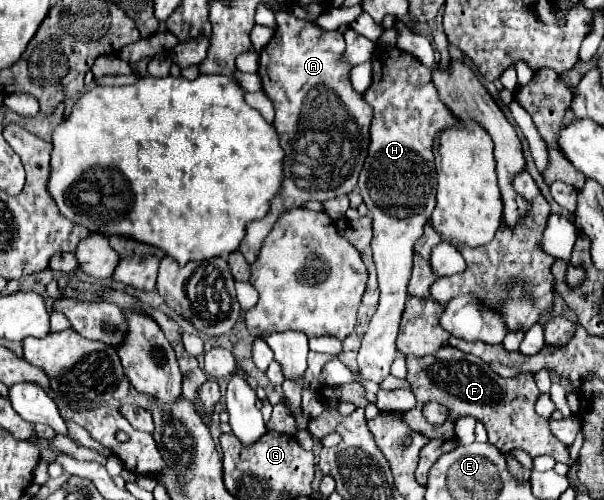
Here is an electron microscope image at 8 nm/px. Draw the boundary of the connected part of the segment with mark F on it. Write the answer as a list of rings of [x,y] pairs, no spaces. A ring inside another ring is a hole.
[[[444,346],[442,352],[436,352],[434,356],[424,356],[424,358],[406,358],[408,364],[408,382],[412,384],[412,392],[416,394],[418,408],[408,410],[404,414],[404,420],[414,432],[424,434],[426,438],[440,438],[448,440],[450,438],[450,422],[460,418],[460,416],[474,416],[476,420],[484,420],[482,424],[488,430],[488,442],[498,446],[500,452],[510,452],[512,448],[520,448],[528,452],[530,456],[552,456],[556,462],[566,465],[570,463],[568,448],[552,436],[548,420],[538,416],[534,412],[534,402],[540,394],[534,376],[528,372],[522,372],[514,378],[502,378],[494,374],[486,362],[472,354],[464,354],[456,348]],[[426,402],[438,402],[450,410],[450,418],[442,426],[432,426],[424,414],[422,406]]]

